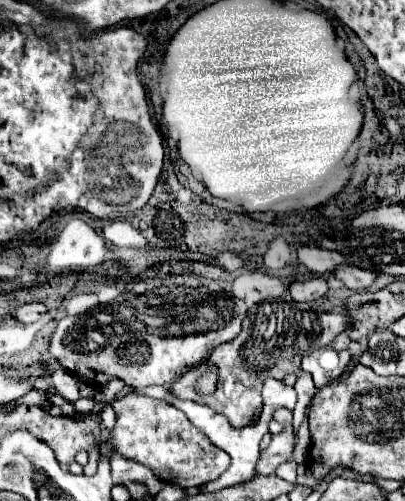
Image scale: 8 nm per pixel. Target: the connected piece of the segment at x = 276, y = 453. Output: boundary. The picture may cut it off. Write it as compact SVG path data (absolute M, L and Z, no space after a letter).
M284 427L284 433L272 435L272 443L260 453L260 459L256 463L256 475L274 475L278 465L292 461L292 441L292 427Z

